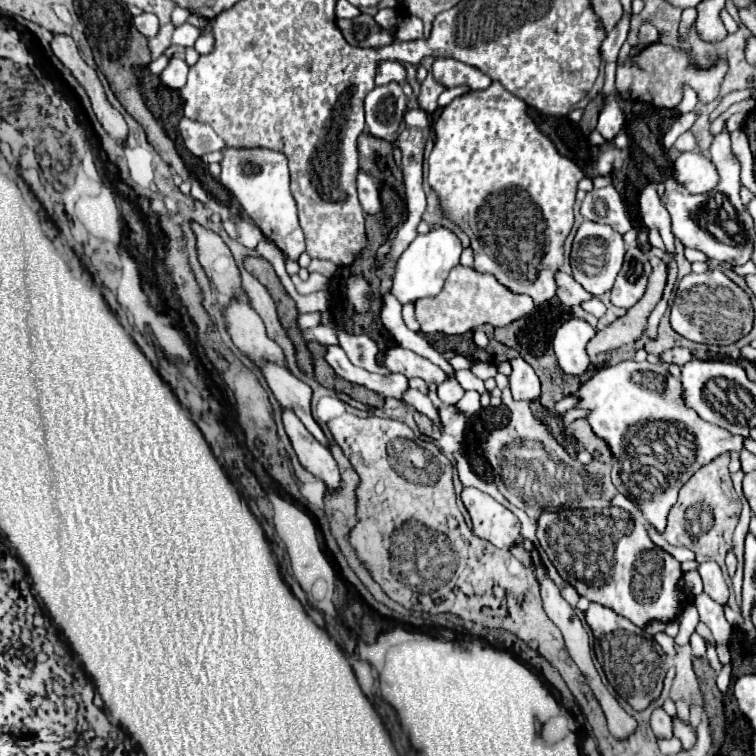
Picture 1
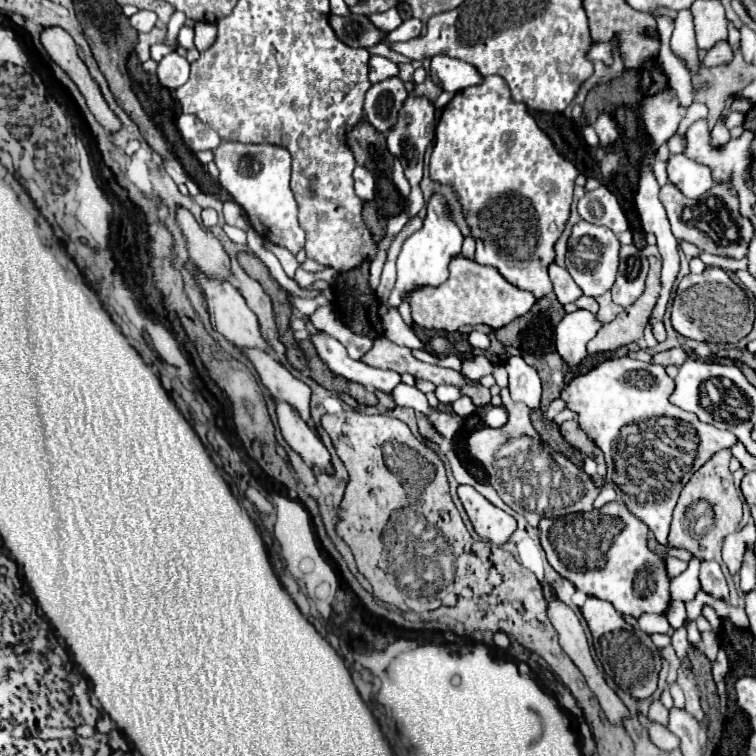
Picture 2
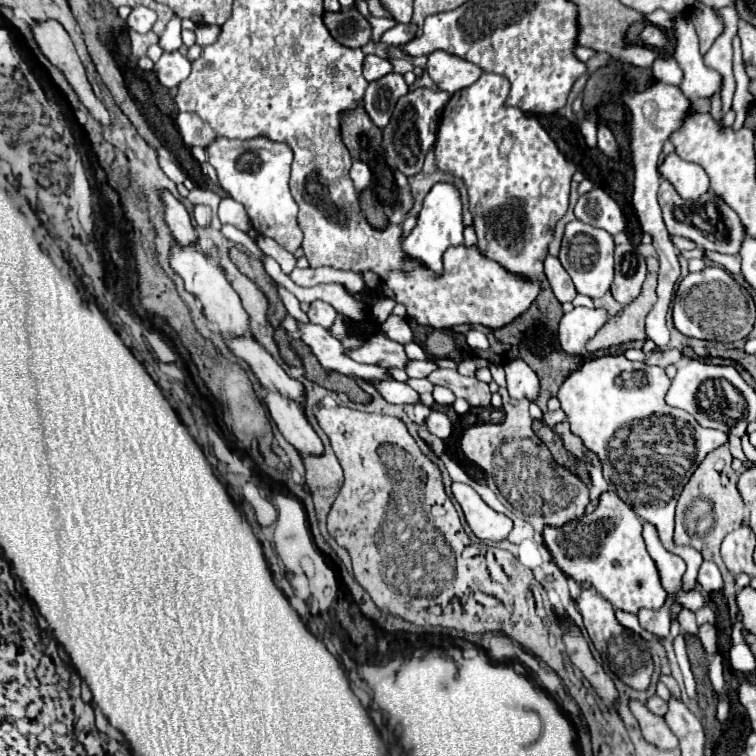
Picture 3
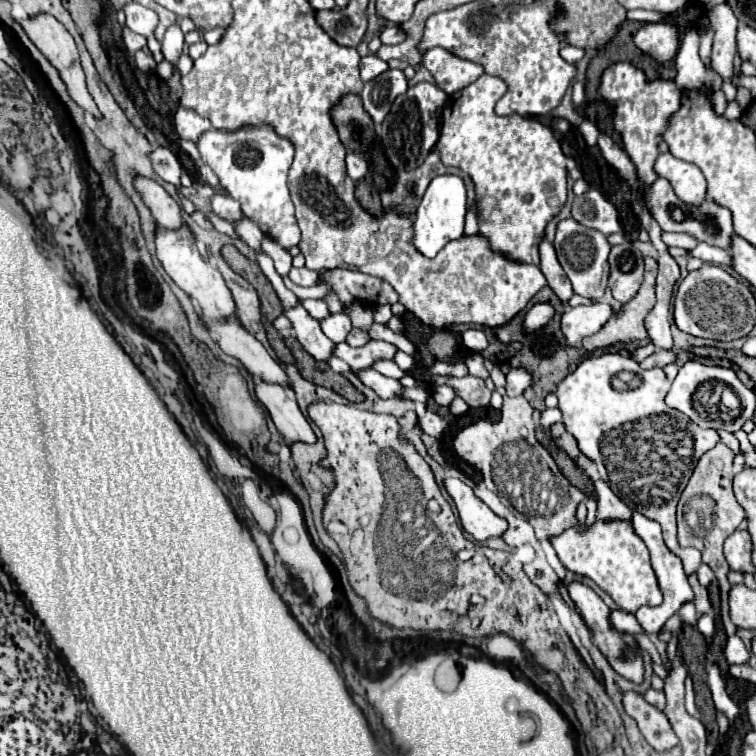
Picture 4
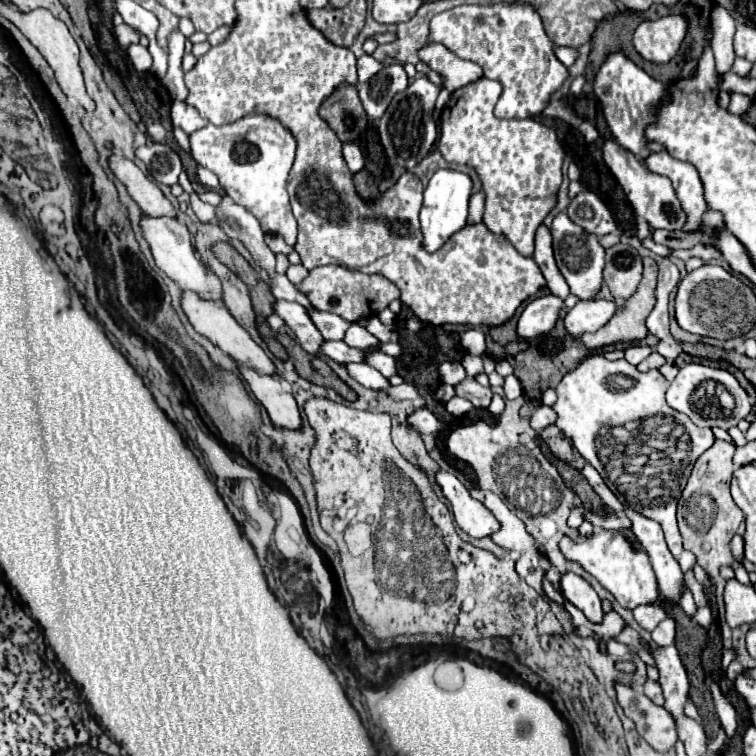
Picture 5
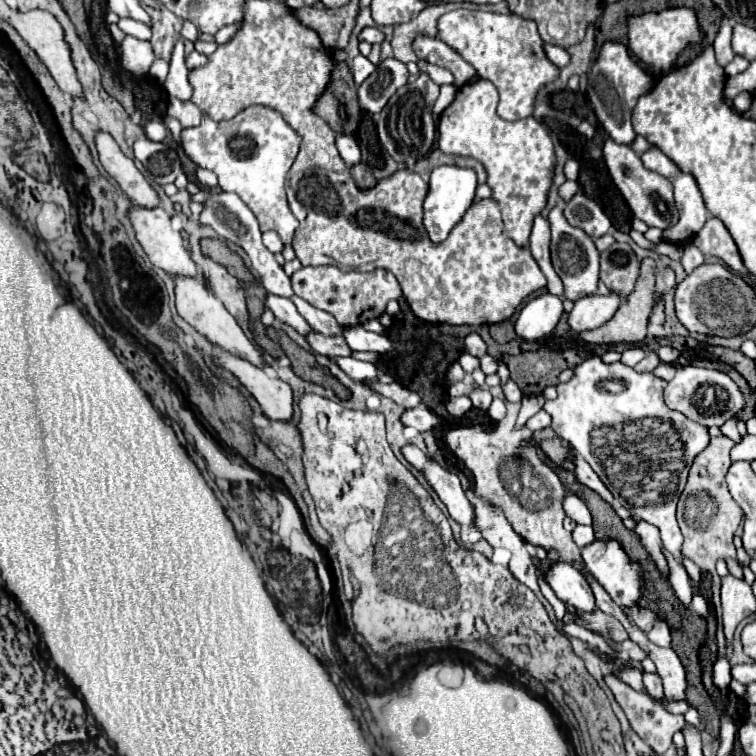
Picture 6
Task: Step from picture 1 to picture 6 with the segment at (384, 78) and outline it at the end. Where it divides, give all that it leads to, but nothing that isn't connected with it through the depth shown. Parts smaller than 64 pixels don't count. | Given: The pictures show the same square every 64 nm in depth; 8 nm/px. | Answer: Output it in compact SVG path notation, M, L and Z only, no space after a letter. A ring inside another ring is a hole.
M356 56L352 60L352 76L354 76L354 82L360 86L372 72L376 70L376 64L372 64L366 56Z

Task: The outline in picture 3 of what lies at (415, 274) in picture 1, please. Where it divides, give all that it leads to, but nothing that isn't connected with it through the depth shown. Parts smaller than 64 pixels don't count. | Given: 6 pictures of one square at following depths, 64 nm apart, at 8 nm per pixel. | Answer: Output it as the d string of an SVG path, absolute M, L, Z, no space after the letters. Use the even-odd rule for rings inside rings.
M434 184L434 188L428 192L428 196L424 198L424 206L422 212L418 216L418 224L412 230L412 234L408 238L404 238L402 242L402 252L404 258L410 260L418 260L420 264L424 264L428 270L432 270L436 276L444 274L442 268L442 256L448 248L452 246L460 246L464 242L462 236L462 202L460 202L460 194L452 184ZM384 298L384 300L376 300L374 306L372 306L372 316L376 322L384 322L390 314L392 314L392 308L396 306L396 300L394 298Z

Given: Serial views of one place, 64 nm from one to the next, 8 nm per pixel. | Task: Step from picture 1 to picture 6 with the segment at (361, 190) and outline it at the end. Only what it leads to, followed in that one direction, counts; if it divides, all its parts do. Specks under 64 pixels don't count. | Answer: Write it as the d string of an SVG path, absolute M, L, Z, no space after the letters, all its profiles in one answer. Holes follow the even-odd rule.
M344 134L336 136L336 146L338 146L338 152L340 152L340 156L344 158L344 162L348 166L360 164L360 158L362 158L360 148L358 148L358 144L356 144L356 140L352 136L344 136Z

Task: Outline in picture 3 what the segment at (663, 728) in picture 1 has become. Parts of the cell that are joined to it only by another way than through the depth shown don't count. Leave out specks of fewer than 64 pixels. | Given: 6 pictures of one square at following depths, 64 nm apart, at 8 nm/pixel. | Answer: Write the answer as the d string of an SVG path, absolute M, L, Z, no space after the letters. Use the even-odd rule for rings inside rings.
M652 696L646 706L648 706L648 710L650 710L652 714L656 714L656 716L664 716L664 714L668 712L668 704L666 704L662 698L658 698L658 696Z

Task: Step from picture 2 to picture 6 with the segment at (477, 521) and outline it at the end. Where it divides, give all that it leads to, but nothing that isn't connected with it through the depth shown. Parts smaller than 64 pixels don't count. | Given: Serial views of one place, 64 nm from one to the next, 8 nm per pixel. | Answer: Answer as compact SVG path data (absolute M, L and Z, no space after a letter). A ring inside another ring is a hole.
M408 444L402 448L402 454L406 456L406 460L424 472L426 480L430 482L430 486L436 490L436 494L440 496L440 500L446 504L450 516L458 522L458 524L466 524L472 526L474 524L474 506L468 502L460 480L456 474L444 470L438 462L434 460L426 460L426 454L422 450L418 450L416 446Z

